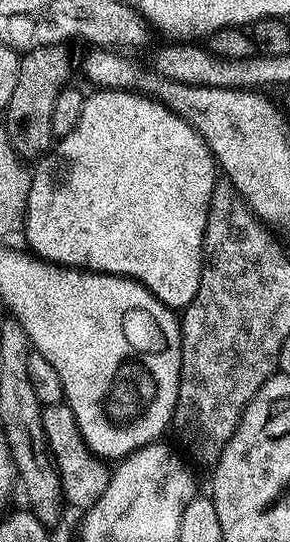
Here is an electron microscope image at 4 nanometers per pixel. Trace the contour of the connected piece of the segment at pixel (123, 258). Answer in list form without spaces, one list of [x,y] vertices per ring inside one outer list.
[[[95,90],[92,93],[87,96],[77,126],[73,126],[73,130],[69,130],[69,134],[61,137],[51,151],[34,165],[27,203],[25,237],[27,236],[28,246],[26,247],[38,259],[45,260],[49,264],[59,264],[64,268],[82,268],[89,272],[104,272],[110,276],[127,276],[130,280],[136,280],[146,286],[166,308],[182,310],[189,302],[193,302],[193,294],[197,294],[197,286],[201,282],[203,235],[207,229],[209,202],[217,179],[217,161],[211,155],[209,146],[201,138],[201,134],[197,134],[193,126],[185,123],[172,108],[167,108],[159,100],[140,96],[137,92]]]

